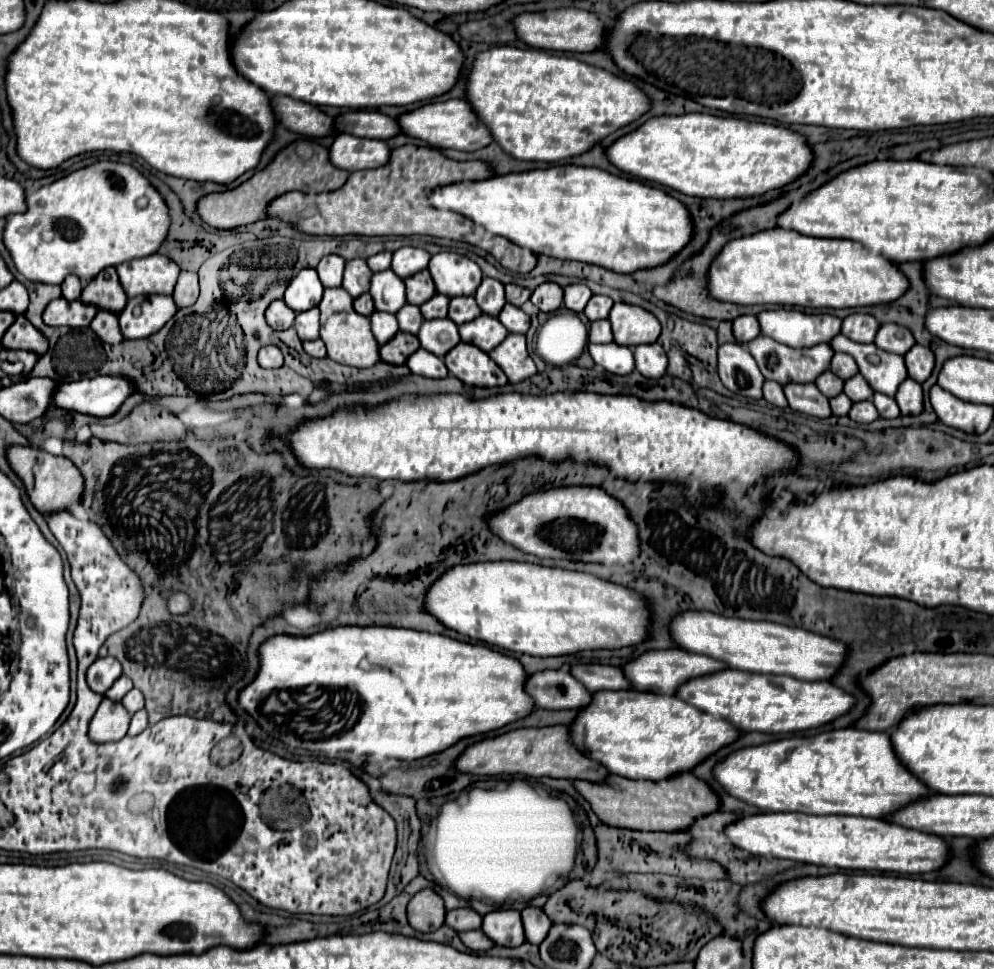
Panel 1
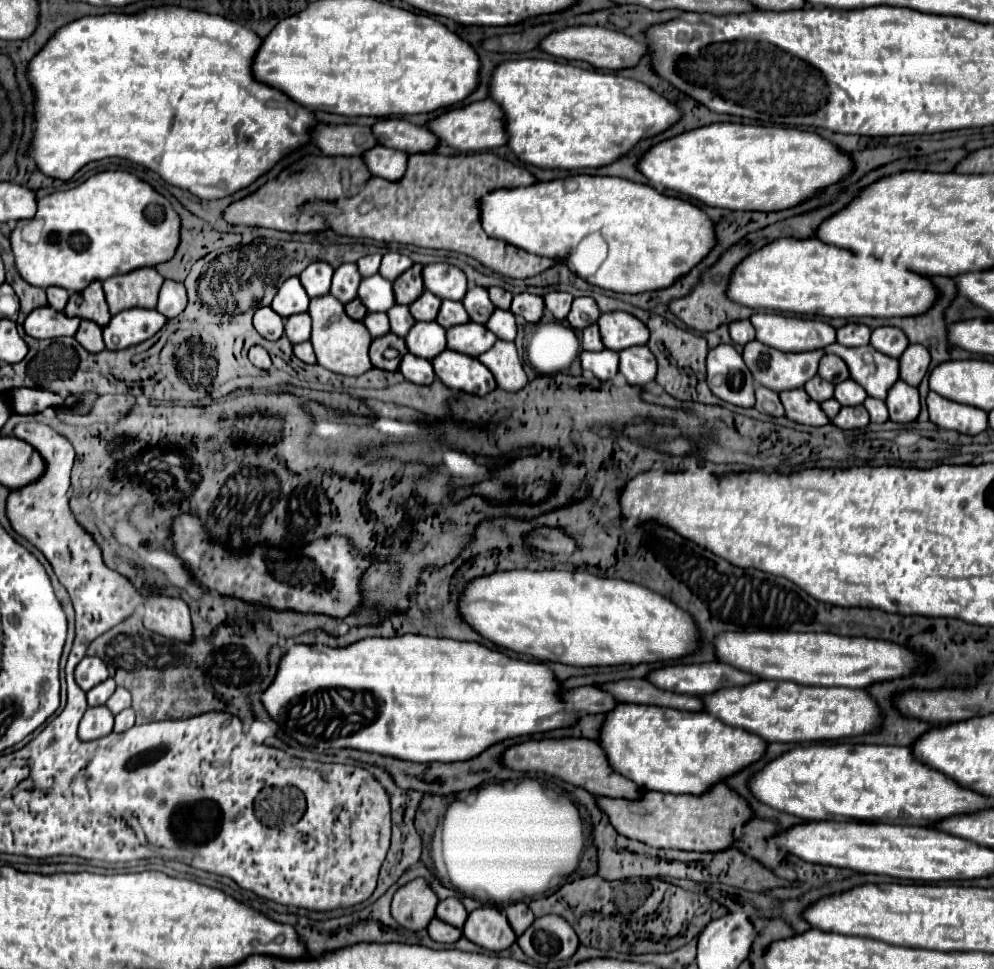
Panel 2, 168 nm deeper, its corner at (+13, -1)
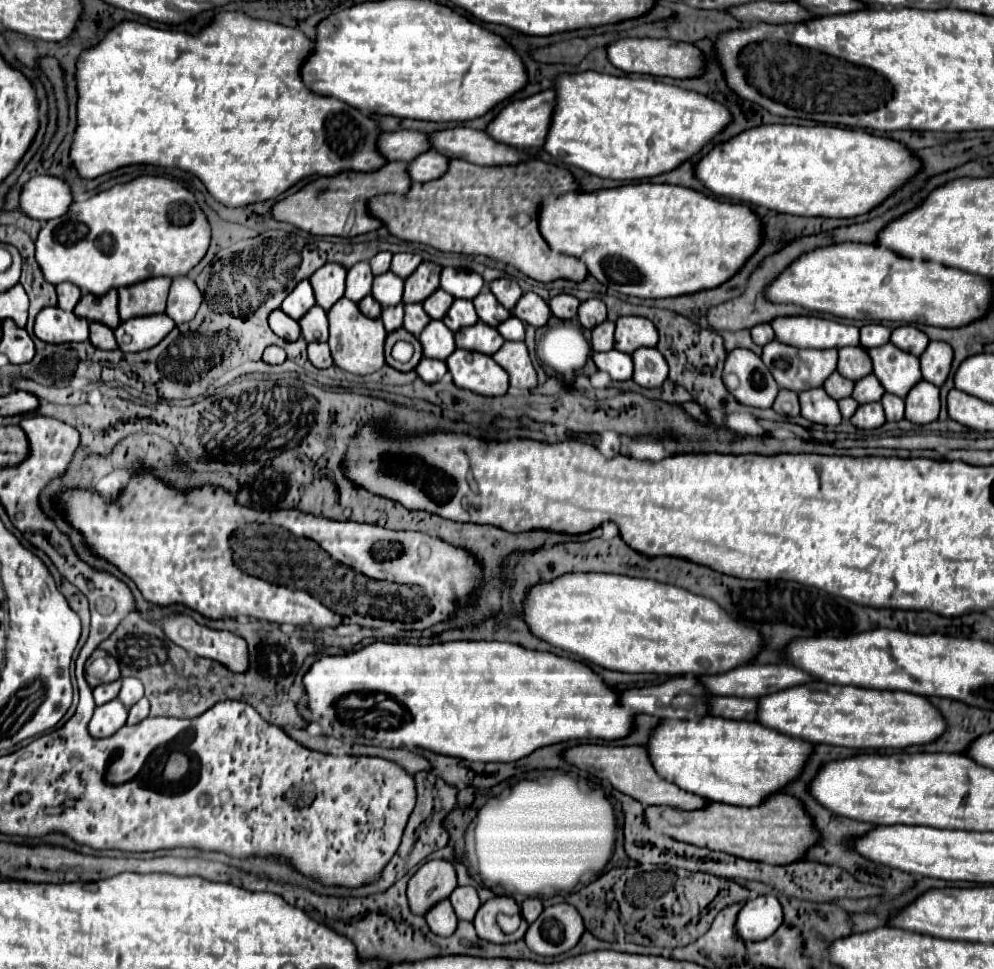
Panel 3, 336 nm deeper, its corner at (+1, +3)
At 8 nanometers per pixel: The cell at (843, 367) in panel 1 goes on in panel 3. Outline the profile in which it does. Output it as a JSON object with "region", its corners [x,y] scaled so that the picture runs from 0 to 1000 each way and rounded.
{"region":[[[849,358],[843,362],[843,385],[857,391],[857,393],[863,393],[867,389],[871,389],[873,385],[877,385],[877,373],[873,366],[869,366],[871,360],[869,358]]]}

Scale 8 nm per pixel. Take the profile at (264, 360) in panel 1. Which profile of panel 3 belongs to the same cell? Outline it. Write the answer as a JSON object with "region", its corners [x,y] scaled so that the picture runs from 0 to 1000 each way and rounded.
{"region":[[[272,356],[272,358],[268,358],[268,362],[266,362],[266,373],[272,375],[272,377],[286,375],[286,373],[288,373],[288,364],[286,364],[286,360],[282,360],[282,358],[278,358],[278,356]]]}

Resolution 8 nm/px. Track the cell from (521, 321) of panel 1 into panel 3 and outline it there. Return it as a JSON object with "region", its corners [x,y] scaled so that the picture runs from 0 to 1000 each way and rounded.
{"region":[[[513,325],[507,333],[503,333],[501,342],[511,352],[527,352],[527,333],[517,325]]]}

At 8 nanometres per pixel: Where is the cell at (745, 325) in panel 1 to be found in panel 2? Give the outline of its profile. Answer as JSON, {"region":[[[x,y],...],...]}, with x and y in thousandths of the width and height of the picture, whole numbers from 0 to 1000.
{"region":[[[755,331],[734,333],[734,348],[742,356],[751,356],[751,354],[759,352],[759,337],[757,337],[757,333]]]}

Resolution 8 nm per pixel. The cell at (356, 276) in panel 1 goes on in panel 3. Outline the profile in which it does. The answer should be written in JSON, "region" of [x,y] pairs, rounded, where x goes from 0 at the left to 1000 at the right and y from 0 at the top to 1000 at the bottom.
{"region":[[[358,271],[356,276],[350,278],[350,286],[348,286],[348,307],[354,309],[356,313],[360,313],[362,309],[366,309],[368,304],[372,304],[374,298],[374,280],[370,271]]]}

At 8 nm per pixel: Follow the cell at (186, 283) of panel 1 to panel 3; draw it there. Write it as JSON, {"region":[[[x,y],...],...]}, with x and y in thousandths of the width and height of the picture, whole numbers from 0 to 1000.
{"region":[[[191,286],[173,288],[167,325],[173,327],[175,333],[191,331],[197,325],[201,313],[203,313],[203,302],[199,300],[197,292]]]}

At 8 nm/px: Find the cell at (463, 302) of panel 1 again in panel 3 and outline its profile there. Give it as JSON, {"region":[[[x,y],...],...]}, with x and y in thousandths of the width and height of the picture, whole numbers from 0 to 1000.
{"region":[[[457,309],[453,321],[449,323],[449,327],[447,327],[445,331],[447,331],[455,342],[461,342],[461,340],[465,340],[465,337],[471,337],[471,335],[479,333],[479,331],[481,331],[481,325],[479,325],[479,321],[477,321],[475,311],[471,311],[471,309]]]}

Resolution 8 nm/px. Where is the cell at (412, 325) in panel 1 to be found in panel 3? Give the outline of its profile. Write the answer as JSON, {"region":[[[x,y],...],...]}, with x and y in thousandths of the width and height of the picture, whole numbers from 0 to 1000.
{"region":[[[423,313],[406,315],[406,340],[412,342],[416,348],[421,348],[425,344],[425,340],[431,335],[431,331],[433,331],[433,327],[425,319]]]}

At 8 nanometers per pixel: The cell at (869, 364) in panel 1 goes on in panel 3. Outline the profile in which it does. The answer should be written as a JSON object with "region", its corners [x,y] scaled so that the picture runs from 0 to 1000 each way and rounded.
{"region":[[[891,354],[887,358],[871,360],[879,377],[879,387],[885,391],[887,399],[903,410],[911,410],[913,404],[928,391],[924,368]]]}

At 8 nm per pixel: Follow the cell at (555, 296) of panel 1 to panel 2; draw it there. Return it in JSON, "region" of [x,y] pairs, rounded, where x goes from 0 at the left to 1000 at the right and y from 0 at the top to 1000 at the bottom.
{"region":[[[523,302],[517,307],[513,321],[517,325],[523,325],[531,333],[541,333],[547,323],[547,311],[545,311],[545,307],[539,307],[533,302]]]}

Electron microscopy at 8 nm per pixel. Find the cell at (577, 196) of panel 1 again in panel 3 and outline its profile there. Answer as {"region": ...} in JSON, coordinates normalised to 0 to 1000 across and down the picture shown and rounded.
{"region":[[[634,189],[547,205],[543,243],[555,259],[575,265],[586,265],[598,255],[600,265],[592,267],[594,284],[604,286],[606,294],[622,302],[646,309],[682,307],[722,296],[767,249],[765,226],[757,216],[672,189]]]}

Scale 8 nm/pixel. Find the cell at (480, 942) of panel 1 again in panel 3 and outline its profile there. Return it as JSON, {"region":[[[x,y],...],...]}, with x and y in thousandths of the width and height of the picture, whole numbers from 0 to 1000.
{"region":[[[447,928],[447,930],[441,932],[441,934],[437,934],[437,936],[429,942],[427,948],[429,948],[429,953],[433,955],[433,959],[435,959],[439,965],[443,965],[443,967],[453,967],[453,965],[459,961],[459,957],[461,957],[459,942],[457,942],[457,938],[455,938],[455,934],[453,934],[451,928]]]}

